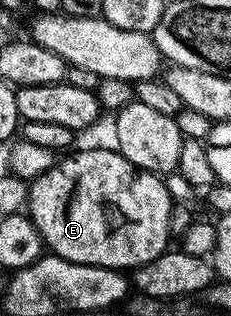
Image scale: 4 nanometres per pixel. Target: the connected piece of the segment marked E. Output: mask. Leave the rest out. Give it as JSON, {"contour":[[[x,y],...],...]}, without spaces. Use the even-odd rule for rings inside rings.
{"contour":[[[89,149],[64,154],[51,169],[30,180],[25,211],[41,233],[50,254],[81,265],[111,267],[114,271],[126,272],[153,261],[161,252],[168,250],[167,241],[172,238],[172,206],[173,200],[160,176],[134,167],[118,151]]]}

